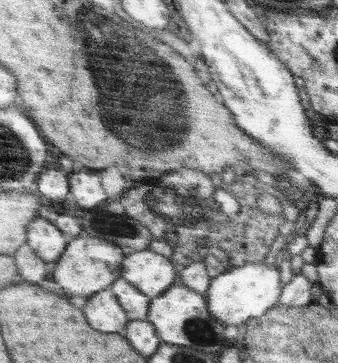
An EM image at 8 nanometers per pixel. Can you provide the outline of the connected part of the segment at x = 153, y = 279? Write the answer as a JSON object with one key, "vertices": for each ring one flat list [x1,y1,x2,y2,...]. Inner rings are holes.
{"vertices":[[146,249,126,254,122,278,151,300,170,290,178,281,175,265,167,256]]}

